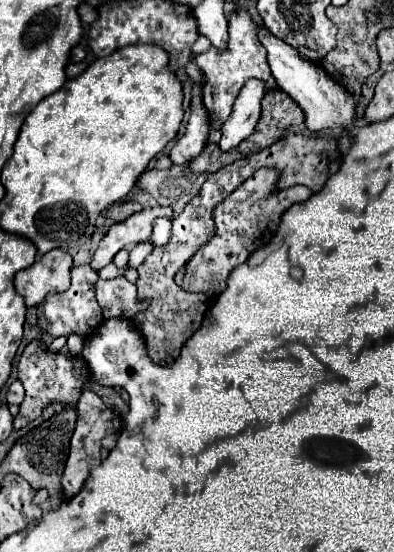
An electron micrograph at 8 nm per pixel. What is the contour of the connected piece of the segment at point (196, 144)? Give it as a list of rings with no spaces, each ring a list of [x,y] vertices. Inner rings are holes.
[[[200,83],[192,85],[192,103],[190,103],[190,121],[186,125],[186,133],[176,141],[176,145],[170,151],[170,159],[176,165],[184,165],[192,161],[204,147],[204,141],[208,141],[210,123],[206,123],[208,111],[202,103],[202,87]]]

